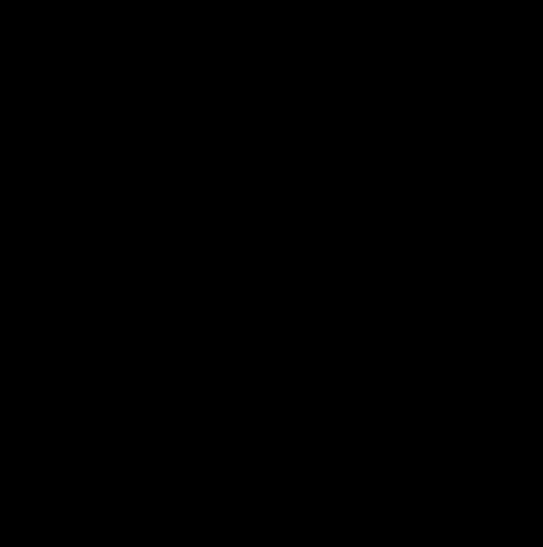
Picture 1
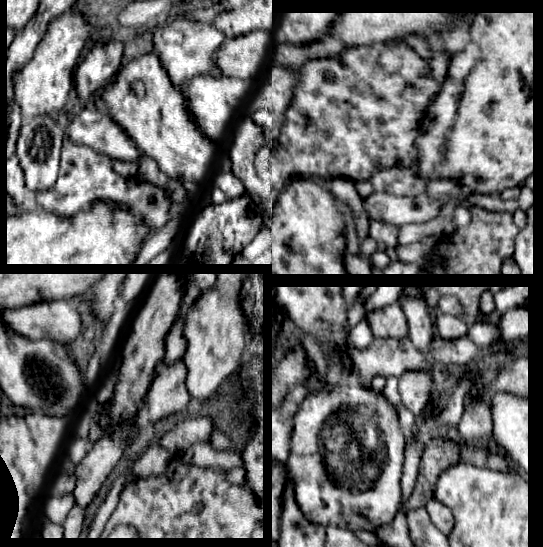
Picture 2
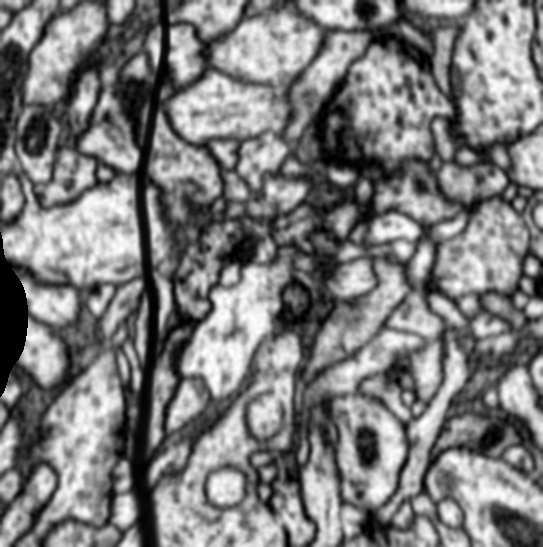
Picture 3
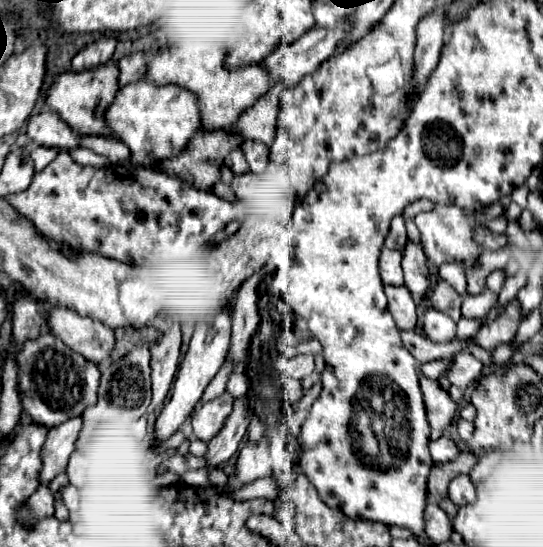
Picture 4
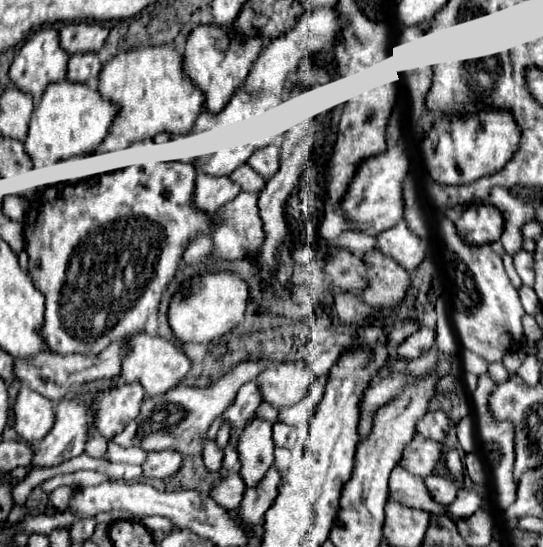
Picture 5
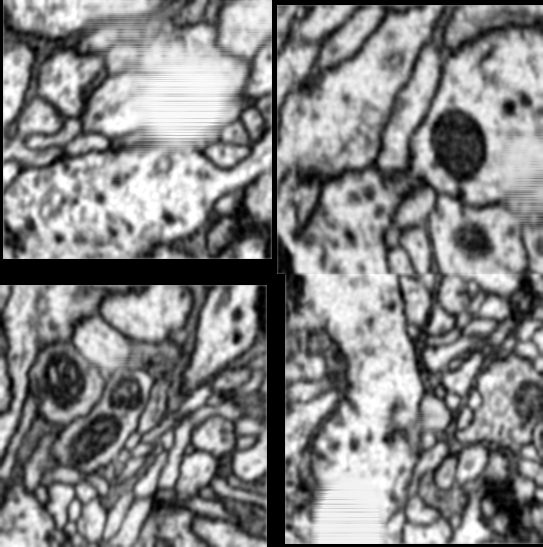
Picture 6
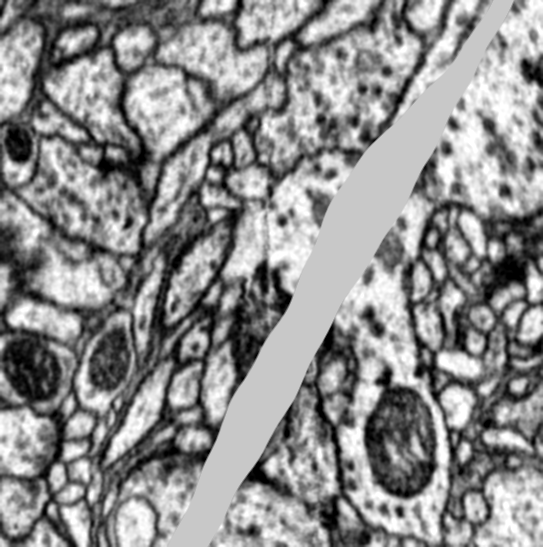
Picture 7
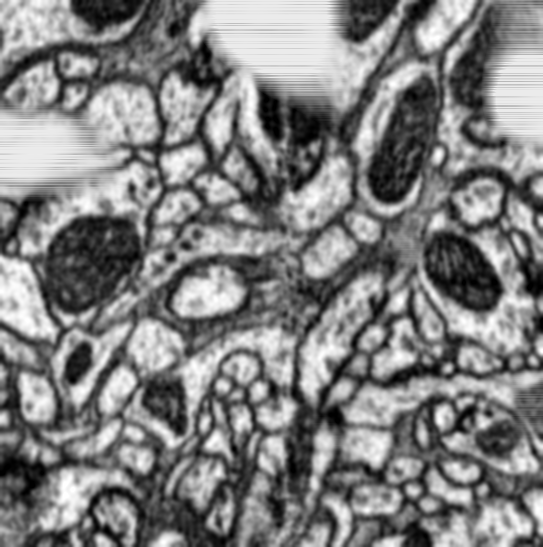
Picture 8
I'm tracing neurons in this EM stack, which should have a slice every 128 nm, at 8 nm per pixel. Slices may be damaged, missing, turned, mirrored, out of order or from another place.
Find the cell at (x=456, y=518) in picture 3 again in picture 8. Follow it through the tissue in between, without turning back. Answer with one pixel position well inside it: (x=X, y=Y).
(x=404, y=468)

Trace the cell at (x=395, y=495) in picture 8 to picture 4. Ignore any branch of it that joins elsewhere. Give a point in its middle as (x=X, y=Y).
(x=438, y=526)

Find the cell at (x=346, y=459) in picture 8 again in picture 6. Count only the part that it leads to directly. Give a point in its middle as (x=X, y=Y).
(x=436, y=417)

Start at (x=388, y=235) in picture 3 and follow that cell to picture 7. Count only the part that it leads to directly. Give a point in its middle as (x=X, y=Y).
(x=457, y=250)

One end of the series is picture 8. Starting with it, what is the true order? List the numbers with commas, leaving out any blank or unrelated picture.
8, 5, 6, 4, 7, 2, 3

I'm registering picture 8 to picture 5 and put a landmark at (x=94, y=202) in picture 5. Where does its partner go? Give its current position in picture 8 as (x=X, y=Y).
(x=83, y=196)

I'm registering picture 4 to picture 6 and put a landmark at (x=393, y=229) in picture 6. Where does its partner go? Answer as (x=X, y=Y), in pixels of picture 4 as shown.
(x=380, y=225)

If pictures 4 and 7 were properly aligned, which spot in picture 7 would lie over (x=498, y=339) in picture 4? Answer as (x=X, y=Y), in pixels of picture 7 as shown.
(x=517, y=347)

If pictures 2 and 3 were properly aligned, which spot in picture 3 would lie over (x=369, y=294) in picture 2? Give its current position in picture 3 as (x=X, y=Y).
(x=385, y=289)

